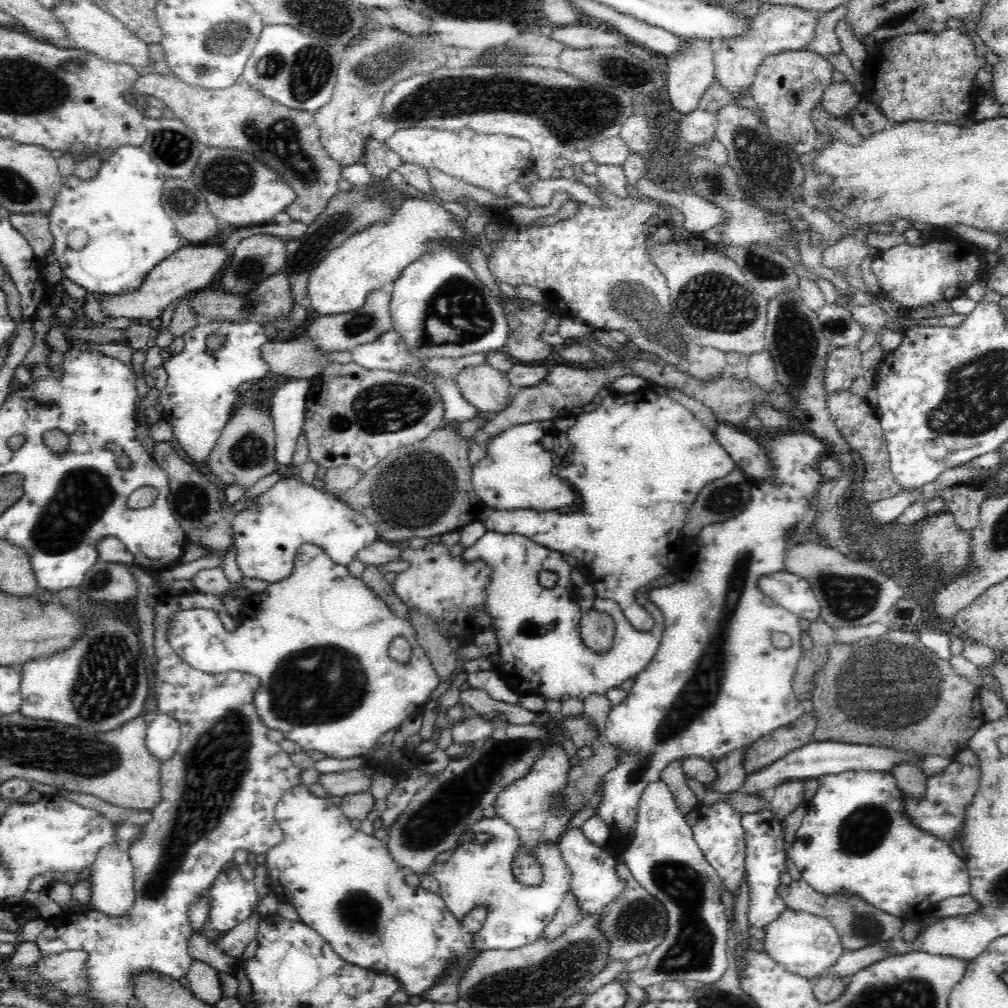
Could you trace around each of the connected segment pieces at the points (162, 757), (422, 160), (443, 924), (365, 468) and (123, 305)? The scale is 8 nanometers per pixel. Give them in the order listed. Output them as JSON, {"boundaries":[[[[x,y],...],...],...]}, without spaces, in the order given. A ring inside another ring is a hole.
{"boundaries":[[[[158,712],[158,715],[146,728],[146,744],[149,751],[158,757],[162,764],[178,748],[180,725],[174,717]]],[[[429,126],[399,128],[385,143],[399,156],[400,163],[436,168],[455,179],[463,179],[464,183],[488,190],[494,196],[507,196],[506,186],[518,181],[521,174],[533,170],[531,144],[527,140],[502,133],[476,133],[469,126],[457,130]]],[[[304,783],[282,795],[275,806],[275,819],[283,837],[265,852],[265,867],[270,877],[270,890],[294,909],[296,919],[318,932],[347,963],[394,977],[411,999],[424,995],[426,998],[422,1000],[430,1003],[455,1004],[460,999],[458,984],[462,976],[481,954],[481,949],[476,948],[476,936],[486,920],[486,909],[475,908],[459,921],[439,894],[420,886],[409,887],[405,881],[408,871],[392,859],[385,840],[368,836],[360,828],[352,829],[350,820],[329,796],[314,795]],[[456,960],[456,979],[440,983],[444,972],[450,970]]],[[[354,361],[347,364],[330,363],[321,370],[318,376],[312,377],[309,400],[306,402],[303,417],[305,417],[305,422],[303,422],[302,429],[304,429],[306,440],[308,441],[308,450],[310,451],[310,454],[308,454],[309,459],[316,461],[318,467],[322,466],[327,470],[346,464],[353,468],[359,468],[358,471],[360,471],[360,474],[364,474],[368,472],[370,468],[374,468],[374,466],[378,464],[380,460],[383,460],[384,457],[388,456],[392,450],[416,444],[424,440],[434,432],[435,429],[440,429],[446,425],[445,405],[442,403],[441,393],[437,390],[437,385],[430,384],[428,381],[422,380],[420,377],[414,375],[406,375],[406,373],[397,373],[382,369],[367,369]]],[[[184,243],[180,249],[168,258],[161,260],[147,272],[142,284],[131,293],[114,293],[98,298],[100,312],[106,318],[143,318],[152,320],[160,317],[166,306],[176,298],[187,299],[192,290],[202,290],[209,286],[223,264],[229,259],[229,251],[222,245],[190,245]]]]}

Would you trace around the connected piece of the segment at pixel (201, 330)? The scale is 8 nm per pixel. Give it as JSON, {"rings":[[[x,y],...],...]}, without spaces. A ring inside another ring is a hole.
{"rings":[[[228,321],[204,322],[194,326],[192,330],[185,332],[179,341],[174,353],[168,361],[163,363],[167,374],[167,384],[161,389],[160,403],[162,404],[163,418],[172,425],[173,436],[180,443],[180,447],[186,451],[196,466],[205,469],[207,457],[213,452],[228,420],[248,402],[248,395],[240,394],[238,386],[246,382],[255,382],[266,378],[267,366],[259,358],[259,346],[270,341],[265,334],[265,327],[256,322],[232,323]],[[217,336],[223,343],[217,351],[210,351],[206,347],[206,338]]]}

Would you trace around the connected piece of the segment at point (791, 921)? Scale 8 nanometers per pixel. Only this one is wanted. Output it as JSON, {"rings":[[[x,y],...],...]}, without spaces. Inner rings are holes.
{"rings":[[[785,909],[778,914],[774,923],[763,930],[766,933],[766,939],[764,946],[759,948],[769,953],[770,958],[781,964],[786,971],[811,981],[816,980],[823,970],[830,968],[844,950],[834,926],[826,919],[807,912]]]}

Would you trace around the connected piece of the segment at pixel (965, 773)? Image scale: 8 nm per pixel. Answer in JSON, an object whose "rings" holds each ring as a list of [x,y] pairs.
{"rings":[[[956,760],[951,761],[940,775],[930,776],[926,780],[924,798],[920,798],[920,800],[905,798],[902,794],[906,812],[918,828],[925,829],[926,832],[931,832],[935,837],[941,837],[942,840],[950,844],[954,838],[961,836],[967,804],[974,798],[979,788],[981,776],[982,771],[979,763],[966,765],[960,764]]]}

